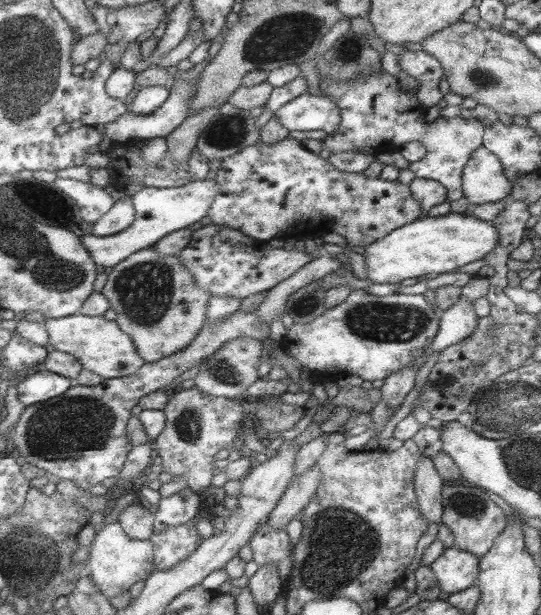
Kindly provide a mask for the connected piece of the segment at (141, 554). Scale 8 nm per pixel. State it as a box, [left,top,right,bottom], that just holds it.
[85,522,153,599]

